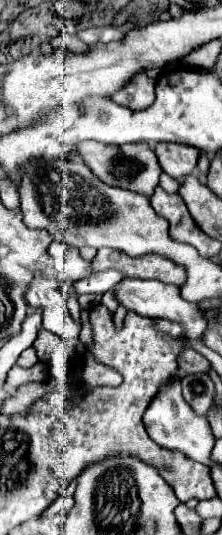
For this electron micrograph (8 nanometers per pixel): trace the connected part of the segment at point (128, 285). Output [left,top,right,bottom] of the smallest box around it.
[112,278,206,354]

